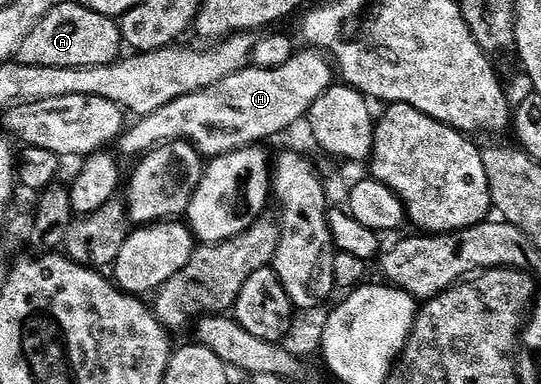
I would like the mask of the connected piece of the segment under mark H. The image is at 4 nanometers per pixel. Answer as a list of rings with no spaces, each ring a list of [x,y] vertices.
[[[314,50],[305,51],[295,51],[291,59],[279,68],[247,66],[242,71],[224,78],[224,82],[216,82],[216,86],[208,86],[199,92],[184,94],[184,98],[176,98],[176,102],[168,102],[168,106],[134,122],[138,124],[131,123],[117,139],[117,151],[123,157],[126,155],[141,158],[159,144],[185,140],[193,144],[203,157],[213,158],[235,152],[237,148],[248,148],[259,142],[266,142],[262,140],[268,139],[269,136],[281,137],[286,128],[294,122],[309,117],[312,102],[316,102],[316,98],[320,98],[320,94],[324,94],[324,90],[328,90],[336,80],[335,69],[325,55]]]

